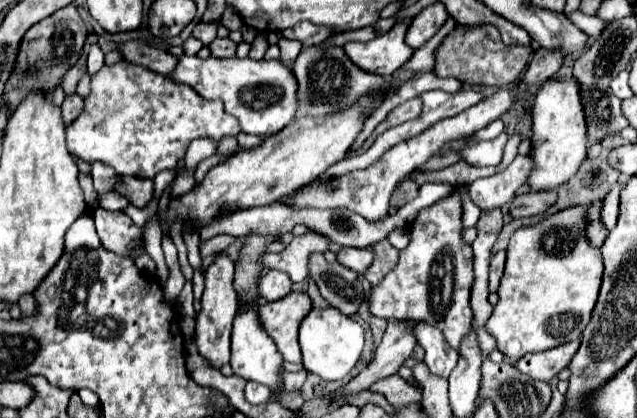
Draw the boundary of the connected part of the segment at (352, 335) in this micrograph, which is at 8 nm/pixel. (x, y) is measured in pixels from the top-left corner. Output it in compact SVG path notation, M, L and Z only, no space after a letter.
M313 309L299 327L303 367L323 381L339 381L355 367L363 351L363 327L339 309Z

